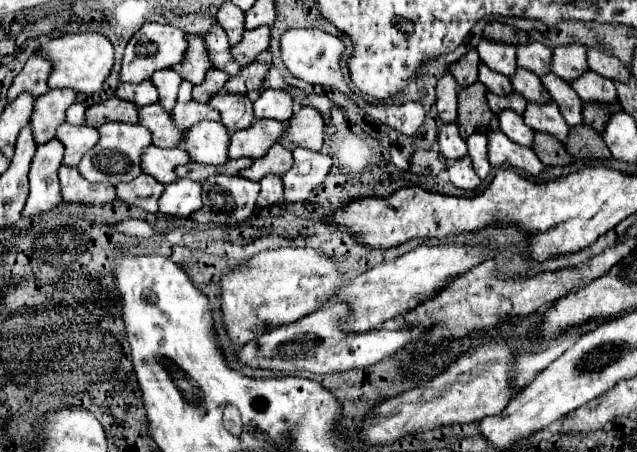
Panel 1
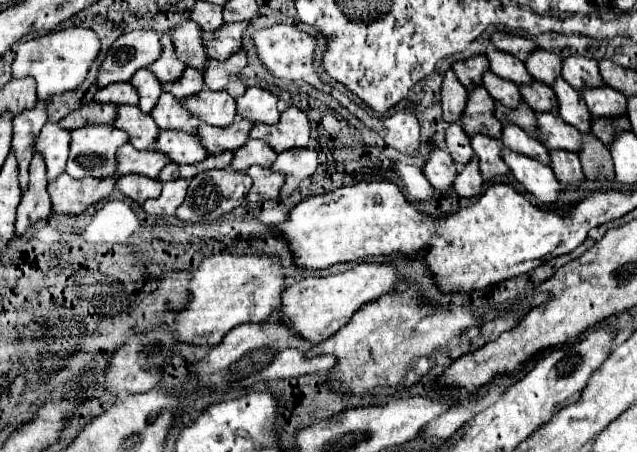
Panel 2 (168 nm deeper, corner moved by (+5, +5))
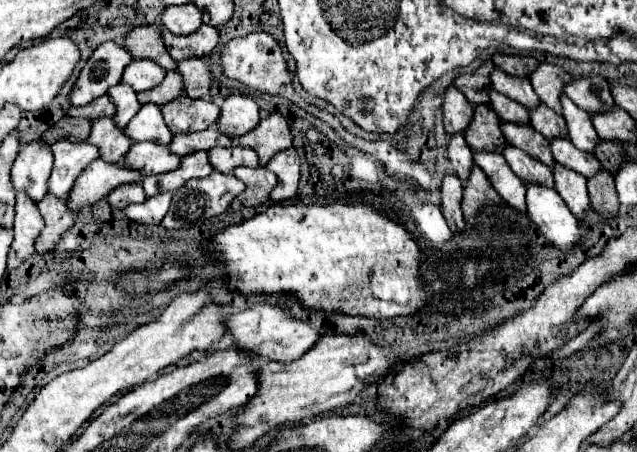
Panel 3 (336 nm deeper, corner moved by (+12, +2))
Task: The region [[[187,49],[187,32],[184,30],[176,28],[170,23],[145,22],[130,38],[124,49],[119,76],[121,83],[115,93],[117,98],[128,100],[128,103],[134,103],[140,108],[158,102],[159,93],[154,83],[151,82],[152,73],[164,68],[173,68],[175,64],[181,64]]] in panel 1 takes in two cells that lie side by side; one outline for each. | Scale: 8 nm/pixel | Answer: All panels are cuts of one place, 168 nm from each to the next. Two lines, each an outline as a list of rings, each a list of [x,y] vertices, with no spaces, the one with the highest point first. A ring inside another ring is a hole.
[[[145,22],[138,32],[130,38],[126,48],[124,49],[123,62],[120,72],[121,83],[128,82],[132,84],[138,84],[146,79],[151,79],[152,73],[162,70],[164,68],[173,68],[175,64],[181,64],[184,58],[185,50],[188,49],[187,32],[176,28],[176,26],[170,23],[161,22]]]
[[[151,79],[143,80],[138,84],[120,83],[115,95],[117,98],[128,100],[128,103],[134,103],[140,108],[154,104],[159,99],[159,93]]]

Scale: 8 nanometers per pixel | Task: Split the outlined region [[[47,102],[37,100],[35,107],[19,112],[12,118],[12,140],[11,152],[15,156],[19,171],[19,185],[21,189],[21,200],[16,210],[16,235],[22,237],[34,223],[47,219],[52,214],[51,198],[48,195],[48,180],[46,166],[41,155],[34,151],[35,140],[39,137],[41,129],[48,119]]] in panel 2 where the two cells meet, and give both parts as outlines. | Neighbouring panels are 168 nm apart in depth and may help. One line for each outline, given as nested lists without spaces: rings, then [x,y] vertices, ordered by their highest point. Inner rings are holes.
[[[37,100],[35,107],[19,112],[12,118],[11,152],[15,156],[19,171],[19,185],[21,194],[27,192],[29,183],[28,169],[31,164],[35,140],[48,119],[47,102]]]
[[[33,155],[28,173],[27,192],[22,194],[16,210],[17,237],[22,237],[34,223],[47,219],[52,214],[51,198],[49,198],[47,191],[46,166],[41,155]]]

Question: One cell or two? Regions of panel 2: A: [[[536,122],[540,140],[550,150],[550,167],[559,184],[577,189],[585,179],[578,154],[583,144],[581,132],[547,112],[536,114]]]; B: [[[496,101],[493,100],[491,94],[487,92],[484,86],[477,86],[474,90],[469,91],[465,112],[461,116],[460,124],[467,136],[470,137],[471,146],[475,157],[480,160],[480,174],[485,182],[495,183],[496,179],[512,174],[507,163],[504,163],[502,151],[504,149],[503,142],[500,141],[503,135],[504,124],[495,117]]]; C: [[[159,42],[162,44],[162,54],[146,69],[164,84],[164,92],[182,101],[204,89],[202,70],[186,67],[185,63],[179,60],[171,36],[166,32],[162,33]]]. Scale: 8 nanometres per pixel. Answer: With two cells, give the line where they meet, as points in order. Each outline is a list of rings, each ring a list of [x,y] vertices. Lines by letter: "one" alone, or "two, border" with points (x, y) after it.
A: two, border (550, 150), (561, 148), (577, 153)
B: two, border (470, 137), (481, 133), (499, 140)
C: two, border (186, 67), (173, 81), (163, 83)

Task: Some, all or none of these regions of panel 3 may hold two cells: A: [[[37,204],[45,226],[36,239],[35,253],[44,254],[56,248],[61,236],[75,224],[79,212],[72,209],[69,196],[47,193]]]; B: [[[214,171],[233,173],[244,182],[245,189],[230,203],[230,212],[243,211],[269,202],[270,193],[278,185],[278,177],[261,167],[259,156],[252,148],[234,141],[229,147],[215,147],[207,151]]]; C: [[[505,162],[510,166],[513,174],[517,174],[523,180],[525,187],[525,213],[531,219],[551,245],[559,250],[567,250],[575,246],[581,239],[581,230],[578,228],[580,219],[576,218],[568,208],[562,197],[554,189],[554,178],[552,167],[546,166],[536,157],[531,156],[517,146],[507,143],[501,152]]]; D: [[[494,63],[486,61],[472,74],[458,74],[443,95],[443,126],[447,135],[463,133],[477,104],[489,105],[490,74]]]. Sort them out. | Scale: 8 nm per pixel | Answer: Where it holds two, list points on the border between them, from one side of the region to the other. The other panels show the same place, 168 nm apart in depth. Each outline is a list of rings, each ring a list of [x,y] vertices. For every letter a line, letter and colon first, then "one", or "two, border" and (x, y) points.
A: one
B: two, border (260, 167), (238, 166), (233, 172)
C: two, border (523, 182), (542, 182), (552, 187)
D: two, border (453, 84), (463, 95), (473, 105)

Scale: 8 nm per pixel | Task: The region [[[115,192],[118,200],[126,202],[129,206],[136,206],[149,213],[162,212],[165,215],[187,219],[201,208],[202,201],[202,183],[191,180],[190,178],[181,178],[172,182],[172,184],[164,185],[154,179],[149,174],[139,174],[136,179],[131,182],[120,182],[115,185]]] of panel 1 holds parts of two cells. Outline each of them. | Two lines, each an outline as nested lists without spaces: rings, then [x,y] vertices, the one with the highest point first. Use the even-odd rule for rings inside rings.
[[[146,173],[139,174],[131,182],[120,182],[115,185],[118,200],[149,213],[159,212],[159,199],[164,189],[164,184]]]
[[[181,178],[165,185],[159,199],[159,212],[187,219],[196,212],[196,209],[201,208],[201,205],[203,205],[202,183],[190,178]]]

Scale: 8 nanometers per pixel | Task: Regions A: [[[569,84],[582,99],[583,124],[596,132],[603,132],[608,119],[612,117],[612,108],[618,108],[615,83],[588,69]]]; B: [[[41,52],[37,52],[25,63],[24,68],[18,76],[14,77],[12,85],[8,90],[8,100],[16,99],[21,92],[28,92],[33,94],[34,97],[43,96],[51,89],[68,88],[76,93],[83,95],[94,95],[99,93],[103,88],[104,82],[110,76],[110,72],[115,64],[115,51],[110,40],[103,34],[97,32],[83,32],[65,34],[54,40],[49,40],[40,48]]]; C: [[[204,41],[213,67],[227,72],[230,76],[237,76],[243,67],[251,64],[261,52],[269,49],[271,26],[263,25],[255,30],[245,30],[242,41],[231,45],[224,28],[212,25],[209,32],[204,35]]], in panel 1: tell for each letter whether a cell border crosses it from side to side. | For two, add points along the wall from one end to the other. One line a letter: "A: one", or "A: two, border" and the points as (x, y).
A: two, border (615, 101), (585, 101), (583, 103)
B: two, border (41, 53), (52, 63), (52, 68), (46, 82), (50, 89)
C: two, border (231, 45), (232, 57), (243, 66)

